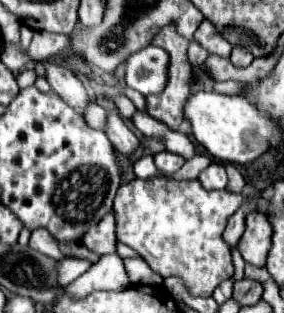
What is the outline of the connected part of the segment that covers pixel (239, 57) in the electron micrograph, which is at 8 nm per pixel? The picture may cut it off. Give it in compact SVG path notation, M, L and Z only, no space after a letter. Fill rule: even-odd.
M234 46L230 60L232 60L236 66L248 66L248 64L254 60L254 56L252 56L250 50L244 50L244 46Z

